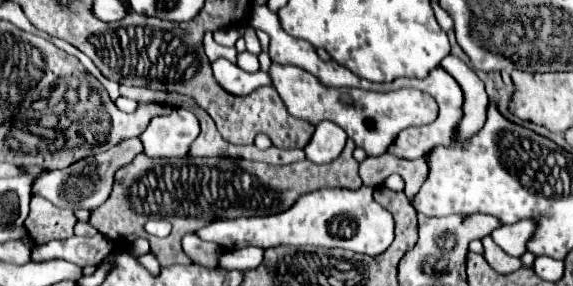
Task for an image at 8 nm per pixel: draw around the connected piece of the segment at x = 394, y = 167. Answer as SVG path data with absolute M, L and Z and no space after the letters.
M383 153L377 157L377 161L379 161L379 179L381 181L385 179L385 171L393 171L393 173L399 173L403 177L409 201L419 193L423 181L427 179L427 165L423 159L405 161L399 157L391 157L389 153Z

